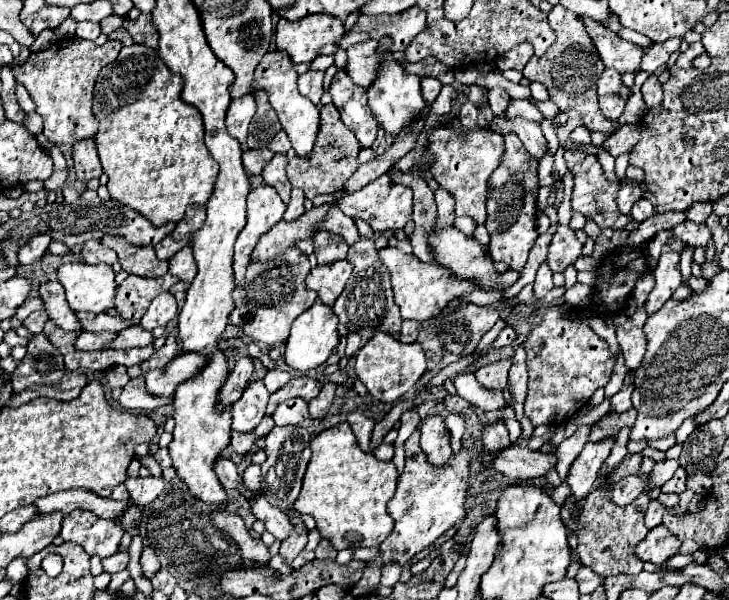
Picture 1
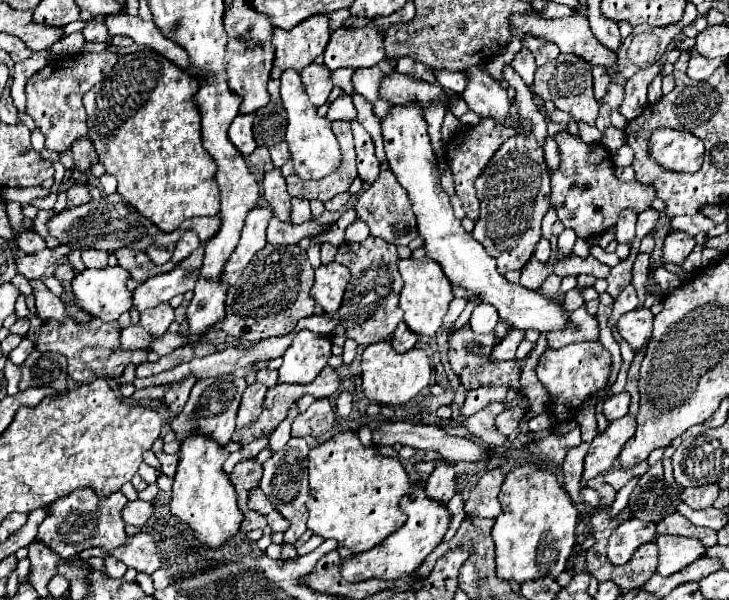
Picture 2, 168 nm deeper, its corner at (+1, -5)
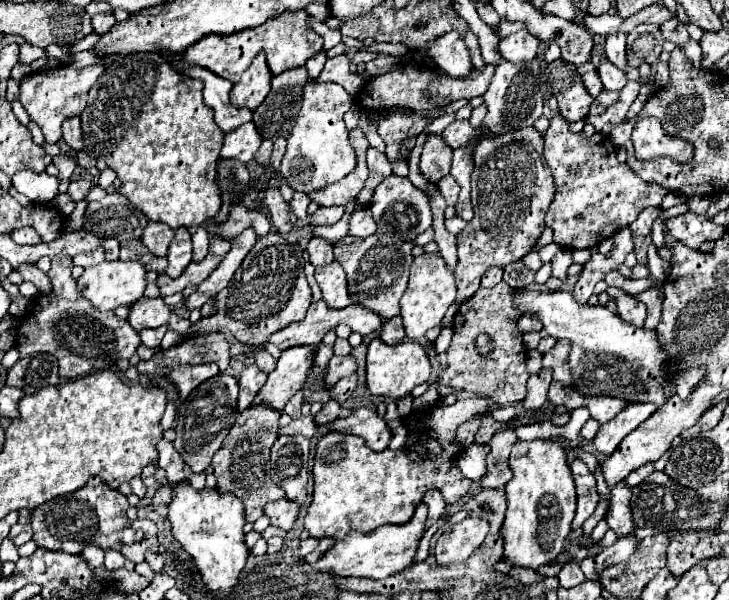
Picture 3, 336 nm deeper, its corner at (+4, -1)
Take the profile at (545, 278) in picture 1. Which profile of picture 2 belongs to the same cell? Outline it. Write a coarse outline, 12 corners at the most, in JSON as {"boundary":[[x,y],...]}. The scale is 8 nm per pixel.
{"boundary":[[549,275],[539,287],[549,299],[557,295],[561,277]]}

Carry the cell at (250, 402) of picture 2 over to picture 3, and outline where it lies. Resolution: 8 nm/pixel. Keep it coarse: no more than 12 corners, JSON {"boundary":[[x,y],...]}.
{"boundary":[[246,365],[238,375],[238,411],[252,405],[266,383],[258,365]]}

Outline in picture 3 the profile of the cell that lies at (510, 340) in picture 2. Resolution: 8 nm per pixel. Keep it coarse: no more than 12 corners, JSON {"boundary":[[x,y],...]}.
{"boundary":[[534,315],[520,317],[520,331],[542,331],[542,323]]}

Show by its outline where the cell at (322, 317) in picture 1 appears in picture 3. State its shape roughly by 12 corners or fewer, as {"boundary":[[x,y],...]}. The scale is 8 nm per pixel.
{"boundary":[[312,347],[282,351],[254,404],[284,411],[312,365]]}

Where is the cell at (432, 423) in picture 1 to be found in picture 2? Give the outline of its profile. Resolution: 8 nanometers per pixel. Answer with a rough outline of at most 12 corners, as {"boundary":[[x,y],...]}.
{"boundary":[[435,459],[425,491],[443,505],[455,493],[455,465]]}

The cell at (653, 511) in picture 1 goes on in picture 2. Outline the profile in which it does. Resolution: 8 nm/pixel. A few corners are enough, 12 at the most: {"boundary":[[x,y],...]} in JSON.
{"boundary":[[625,521],[611,533],[607,557],[621,565],[657,537],[655,523]]}

